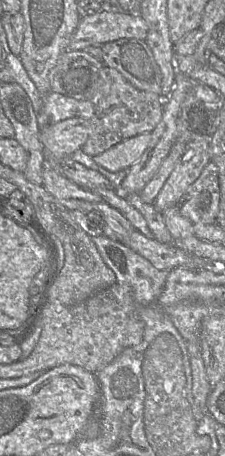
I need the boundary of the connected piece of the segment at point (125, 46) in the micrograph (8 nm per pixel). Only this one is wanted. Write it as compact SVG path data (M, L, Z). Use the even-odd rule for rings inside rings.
M122 38L101 48L105 66L118 70L135 88L161 95L160 69L146 40Z

